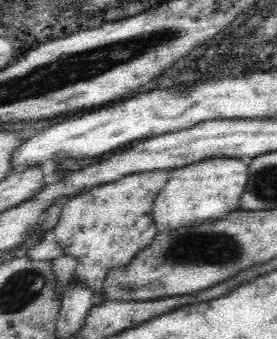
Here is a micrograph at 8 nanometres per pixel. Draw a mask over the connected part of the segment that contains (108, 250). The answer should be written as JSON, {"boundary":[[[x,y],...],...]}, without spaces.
{"boundary":[[[170,168],[128,174],[106,184],[84,188],[64,203],[60,219],[51,233],[66,249],[65,256],[76,258],[77,266],[72,277],[91,288],[97,303],[101,301],[100,290],[103,290],[108,270],[114,266],[126,266],[135,258],[136,252],[150,245],[156,236],[153,206],[157,194],[164,188],[171,174]]]}

